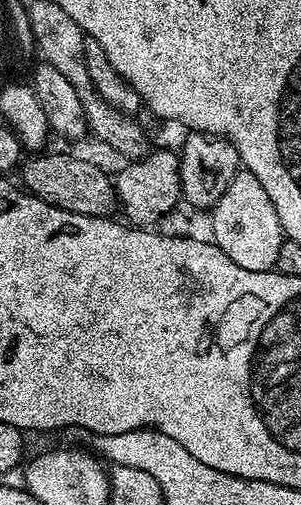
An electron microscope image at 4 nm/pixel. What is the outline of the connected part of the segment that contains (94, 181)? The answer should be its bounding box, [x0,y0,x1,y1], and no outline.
[20,152,117,217]

